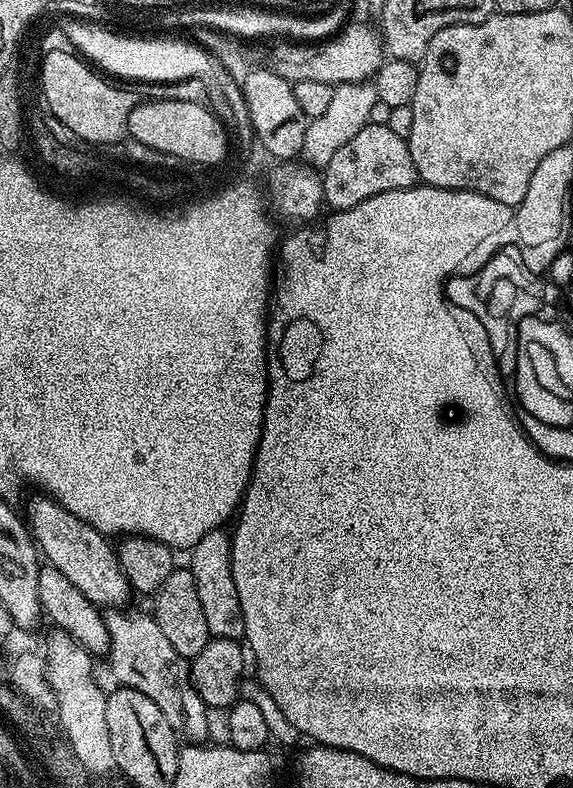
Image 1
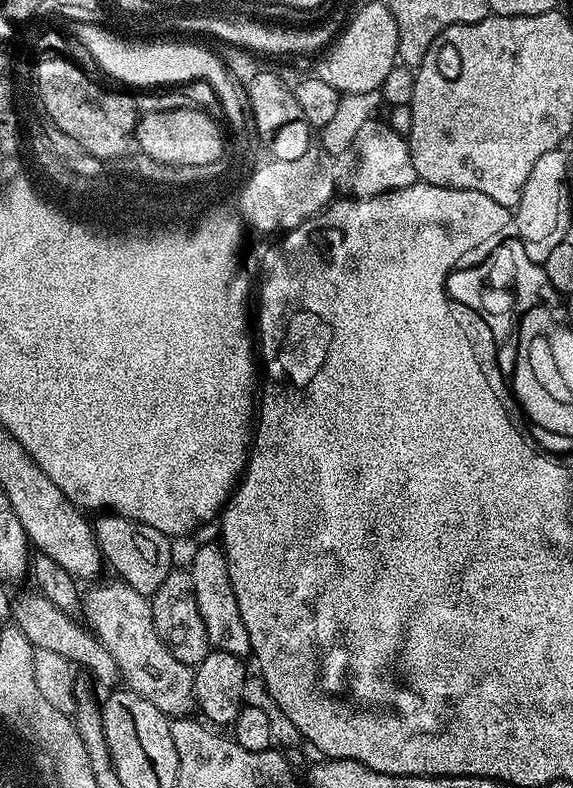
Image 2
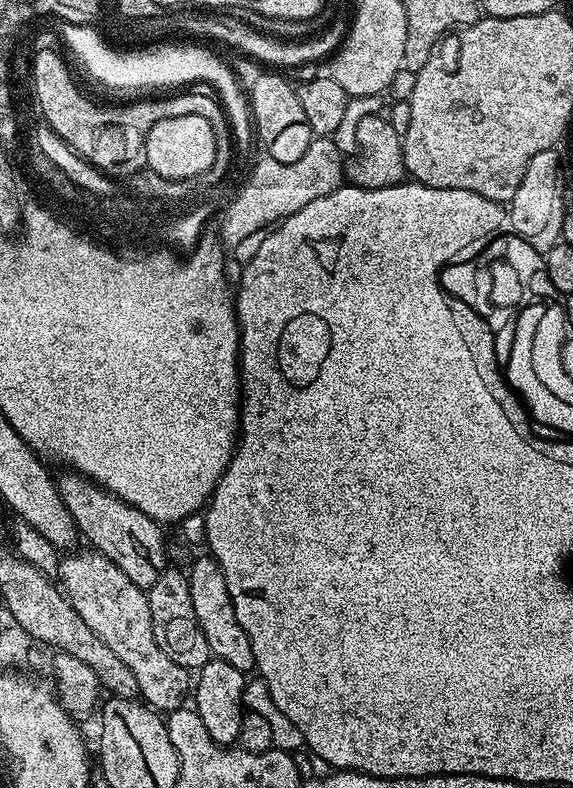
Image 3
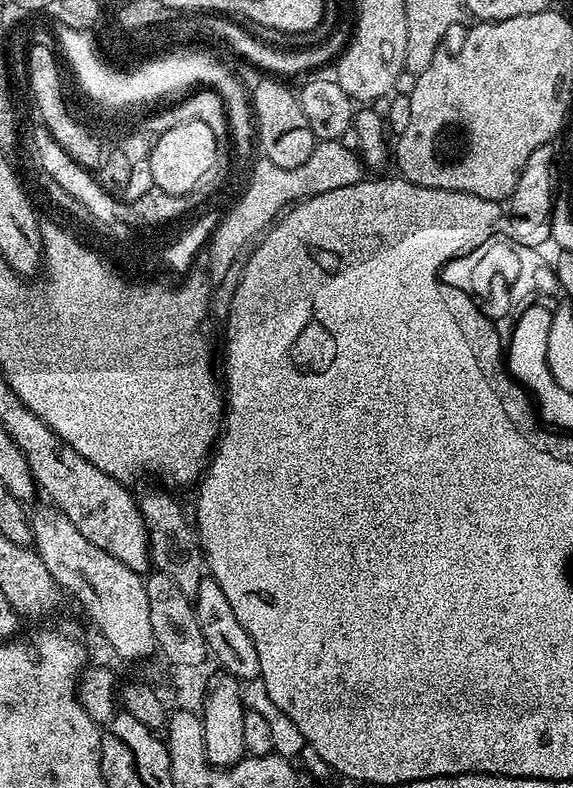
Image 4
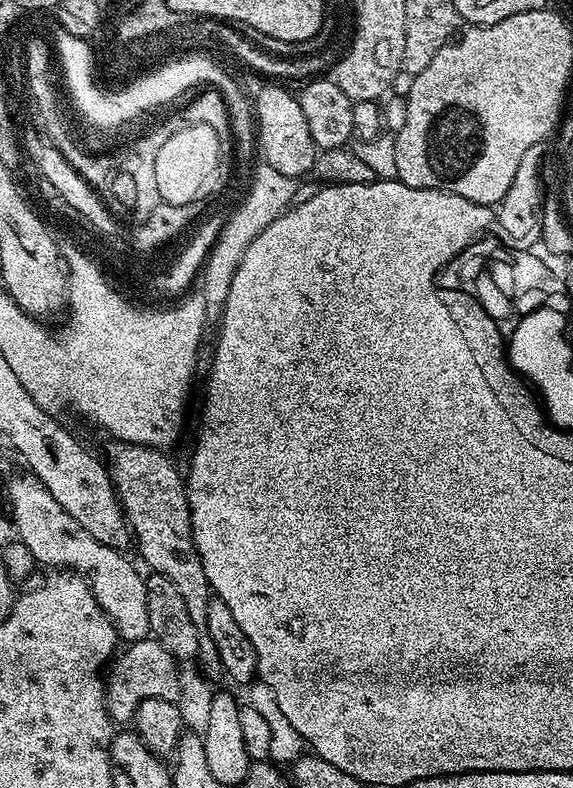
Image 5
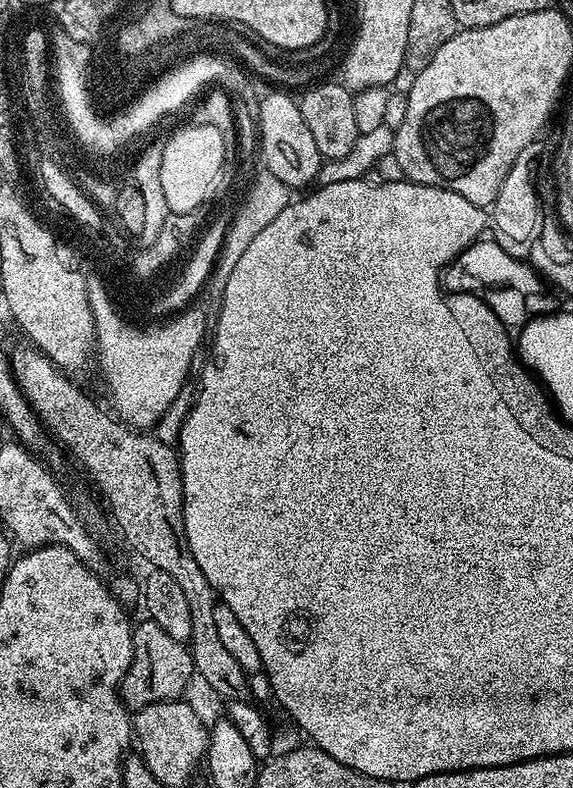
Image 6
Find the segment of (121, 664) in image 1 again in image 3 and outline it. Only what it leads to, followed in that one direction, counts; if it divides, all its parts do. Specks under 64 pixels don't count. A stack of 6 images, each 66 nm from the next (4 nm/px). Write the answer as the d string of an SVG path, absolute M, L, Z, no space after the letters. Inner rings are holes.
M73 551L60 561L58 584L69 602L78 610L78 618L130 666L134 678L138 678L138 690L143 703L161 714L172 712L185 703L184 695L190 692L189 669L170 662L166 654L154 642L154 626L150 626L150 602L145 589L134 586L110 558L100 552Z

